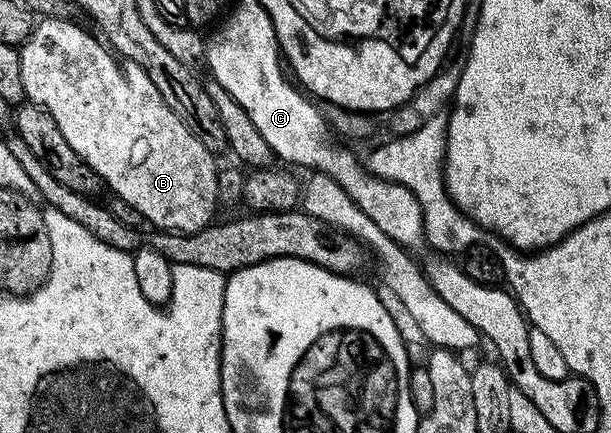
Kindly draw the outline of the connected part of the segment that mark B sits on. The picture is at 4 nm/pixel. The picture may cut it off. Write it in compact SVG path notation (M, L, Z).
M42 18L39 23L39 26L37 23L31 29L30 35L26 37L26 41L20 47L20 76L24 76L24 92L27 99L38 106L43 106L50 113L52 120L56 120L56 128L60 128L60 132L64 132L64 140L68 140L68 144L72 144L72 148L76 148L76 152L80 152L82 159L100 175L103 183L109 189L111 186L110 190L115 195L122 197L125 202L136 208L136 211L142 214L147 223L151 222L151 227L172 228L175 234L194 234L213 223L216 218L214 209L219 209L220 206L216 188L219 163L214 163L215 155L208 148L204 148L204 144L200 144L200 140L188 129L184 120L180 120L180 116L176 116L176 112L172 112L172 108L168 108L168 104L164 104L164 96L160 96L156 84L152 84L152 80L148 80L148 72L144 72L144 68L131 62L119 61L93 33L90 35L85 30L87 28L85 25L77 22L65 22L62 18Z

